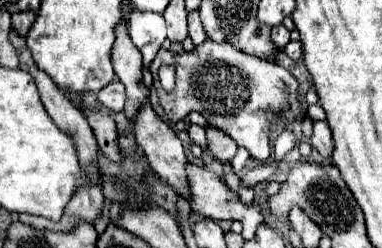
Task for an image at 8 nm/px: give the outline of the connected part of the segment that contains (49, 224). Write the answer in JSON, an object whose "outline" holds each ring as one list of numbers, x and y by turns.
{"outline":[[83,186,73,198,71,202,67,204,65,208,65,214,59,222,53,222,53,220,45,220,45,218,39,218,39,216,27,216,27,214,21,214,19,220,21,222,27,222,27,224,35,224,37,228,41,230,55,230,55,232,67,232,67,230,73,230,81,220,83,222,89,222,93,224,99,216,101,216,101,210,103,210,103,192,99,186]]}

